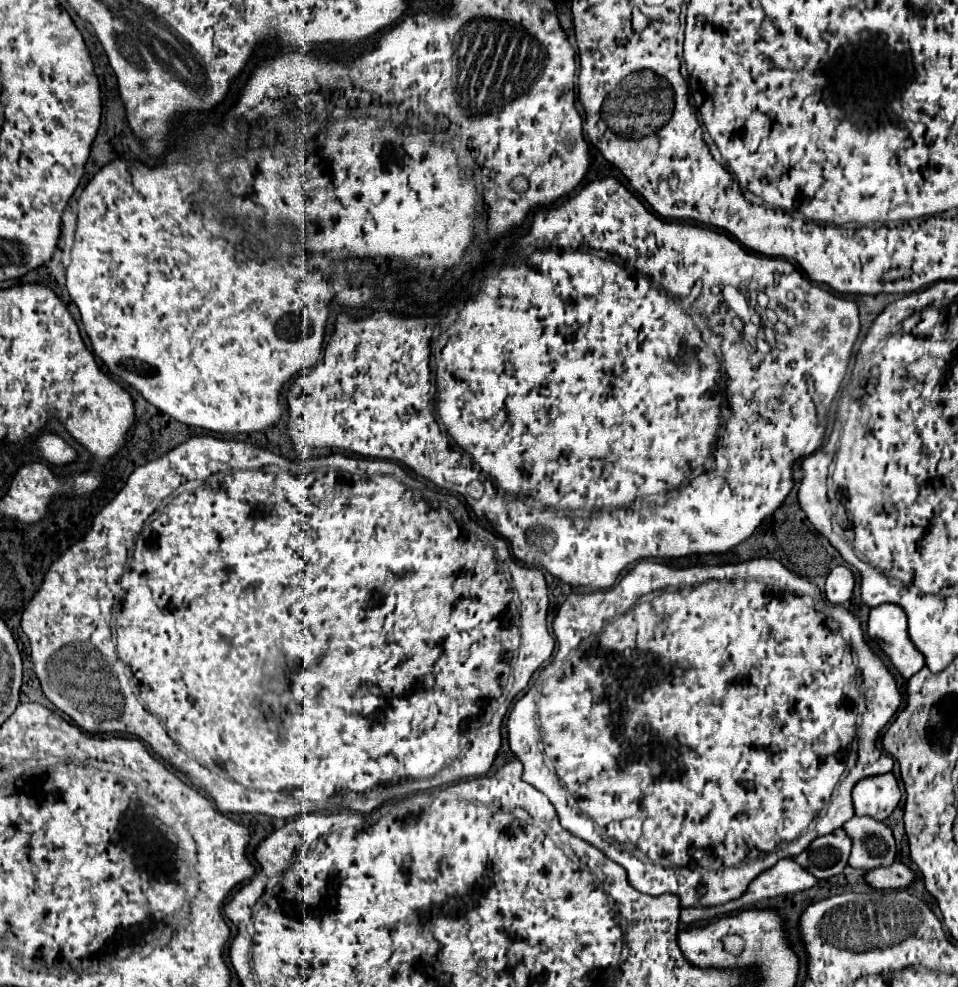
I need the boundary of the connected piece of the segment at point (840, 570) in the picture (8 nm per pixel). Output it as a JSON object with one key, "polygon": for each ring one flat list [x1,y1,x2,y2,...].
{"polygon":[[834,567,826,579,826,599,832,605,842,605,852,597,854,575,846,567]]}

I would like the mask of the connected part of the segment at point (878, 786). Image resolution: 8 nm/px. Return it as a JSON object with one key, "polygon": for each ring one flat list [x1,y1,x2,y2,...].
{"polygon":[[892,773,866,777,852,789,852,803,856,815,868,815,876,821,884,821,898,805,900,789]]}

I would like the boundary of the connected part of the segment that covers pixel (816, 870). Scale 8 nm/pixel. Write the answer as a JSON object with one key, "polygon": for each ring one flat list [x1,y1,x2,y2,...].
{"polygon":[[836,829,824,837,814,839,808,845,808,849,792,857,792,861,808,869,808,873,812,873,814,877,828,879,844,871,844,867,848,865,850,847,852,847,850,837,842,829]]}

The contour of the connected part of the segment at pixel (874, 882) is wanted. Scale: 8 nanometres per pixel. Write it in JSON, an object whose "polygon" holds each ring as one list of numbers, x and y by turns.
{"polygon":[[900,861,864,873,864,881,874,889,902,889,908,887,912,879,914,879,912,871]]}

